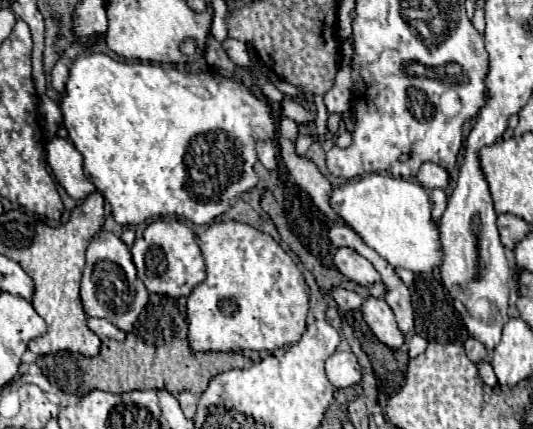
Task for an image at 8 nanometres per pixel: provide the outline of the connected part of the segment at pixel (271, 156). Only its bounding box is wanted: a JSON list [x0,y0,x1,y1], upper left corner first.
[258,143,280,171]

